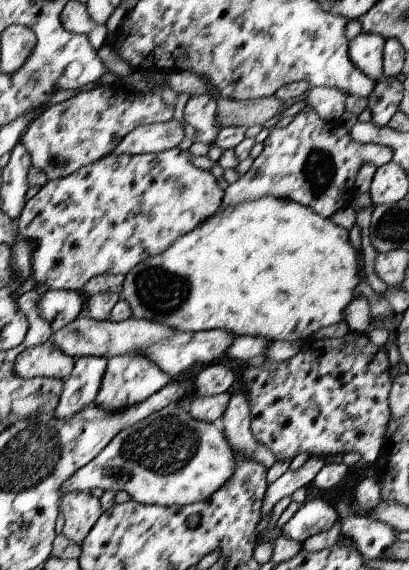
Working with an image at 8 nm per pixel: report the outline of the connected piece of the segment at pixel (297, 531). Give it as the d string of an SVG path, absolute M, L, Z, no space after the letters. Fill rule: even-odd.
M311 499L283 525L281 533L289 539L304 543L306 539L328 531L337 521L337 511L325 499Z

